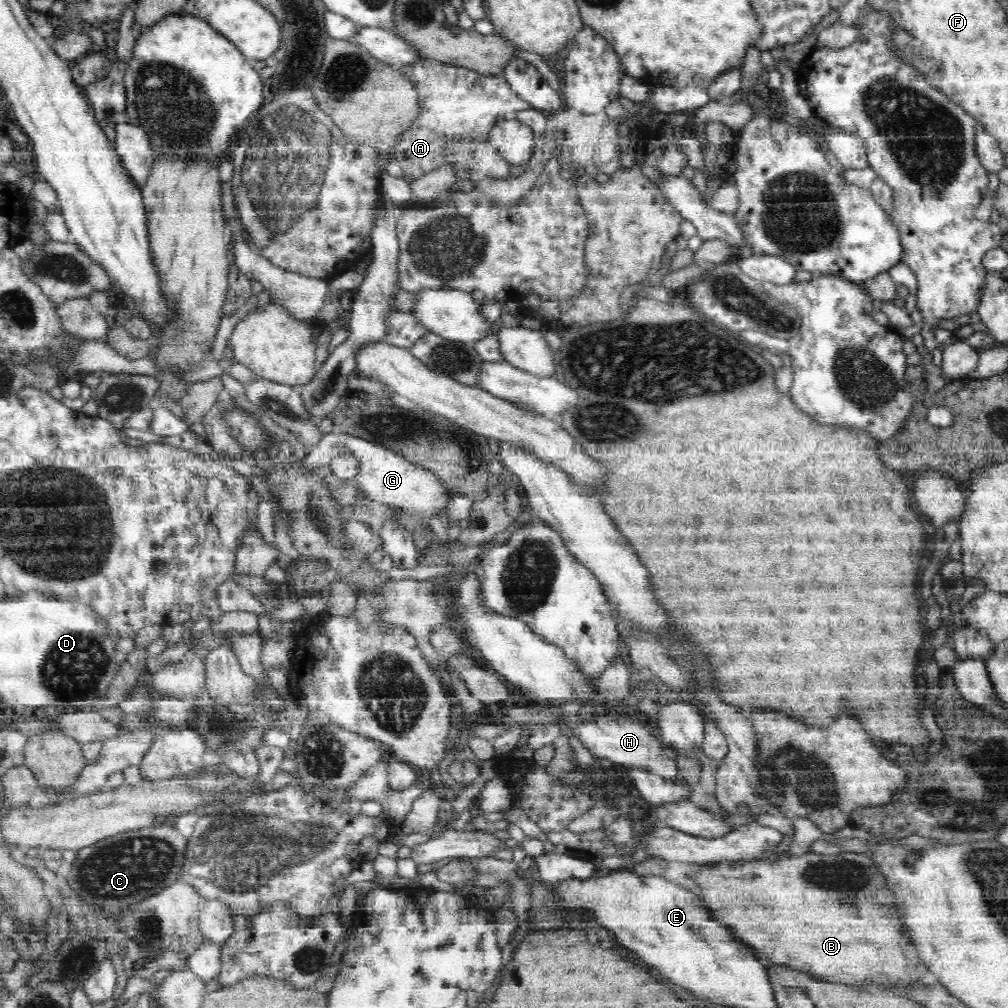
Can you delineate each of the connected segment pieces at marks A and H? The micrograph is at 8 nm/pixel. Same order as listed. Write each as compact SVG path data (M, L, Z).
M428 58L420 63L402 65L396 70L413 82L418 97L421 98L421 107L413 124L394 146L394 157L400 163L404 174L413 180L446 166L463 187L468 186L469 182L476 179L477 174L444 159L443 138L464 143L487 142L498 120L514 119L516 112L531 108L529 102L519 96L502 75L485 75L473 69L442 64Z
M594 719L582 720L572 729L576 740L582 742L584 748L588 748L594 757L606 758L613 763L622 764L632 768L633 771L644 770L663 776L664 779L677 778L678 767L676 759L666 753L666 747L662 741L652 735L640 721Z

